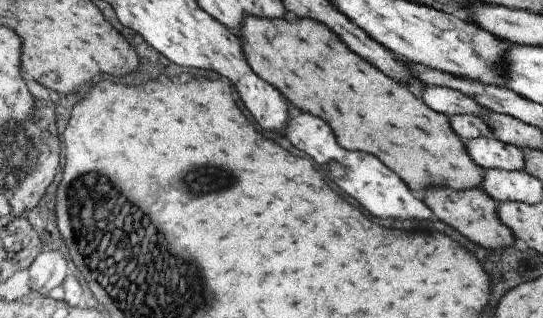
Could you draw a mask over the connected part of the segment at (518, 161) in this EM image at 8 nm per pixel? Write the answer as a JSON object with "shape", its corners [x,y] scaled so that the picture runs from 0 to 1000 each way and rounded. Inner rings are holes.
{"shape":[[[877,434],[856,443],[864,497],[890,535],[963,538],[963,475],[913,434]]]}

